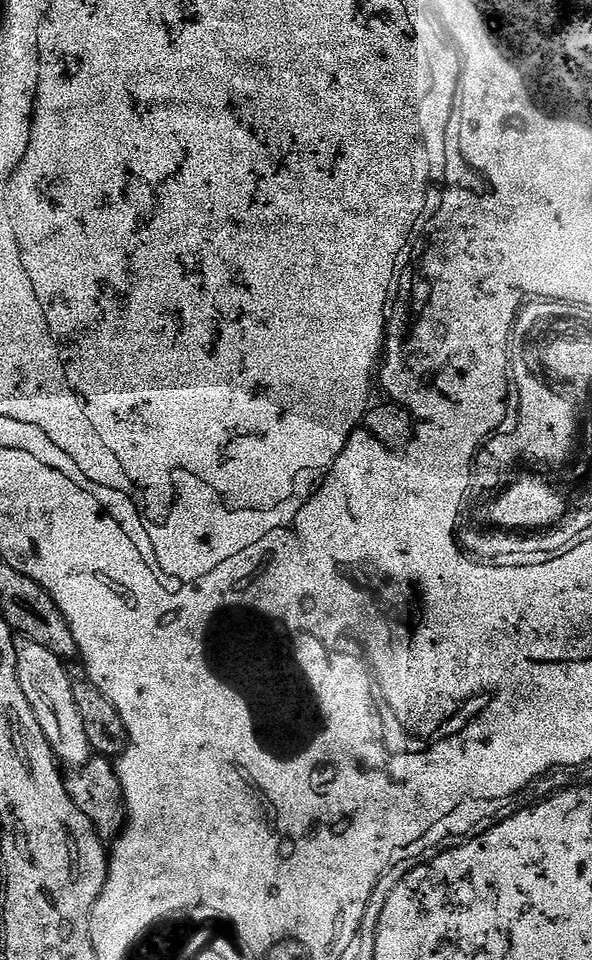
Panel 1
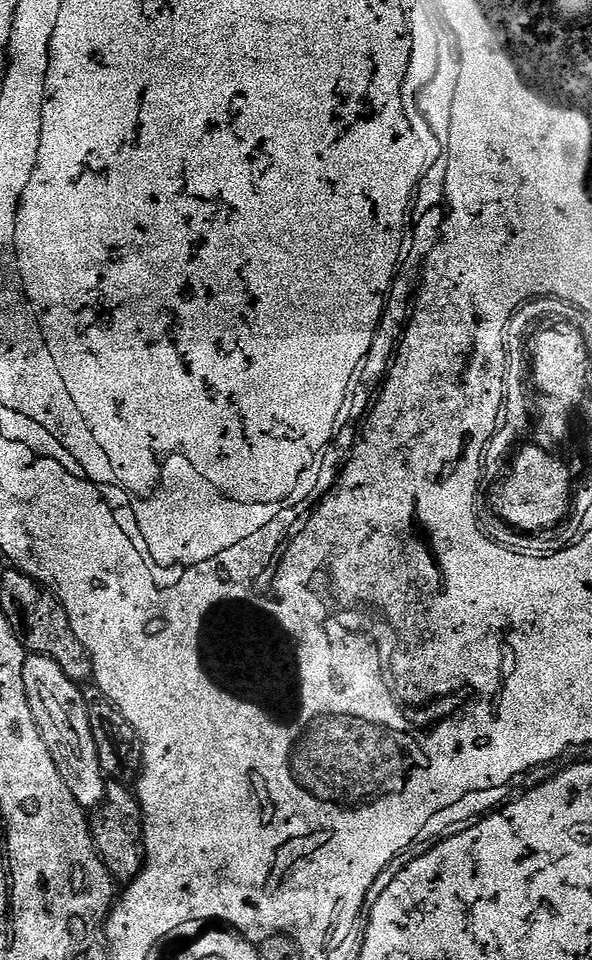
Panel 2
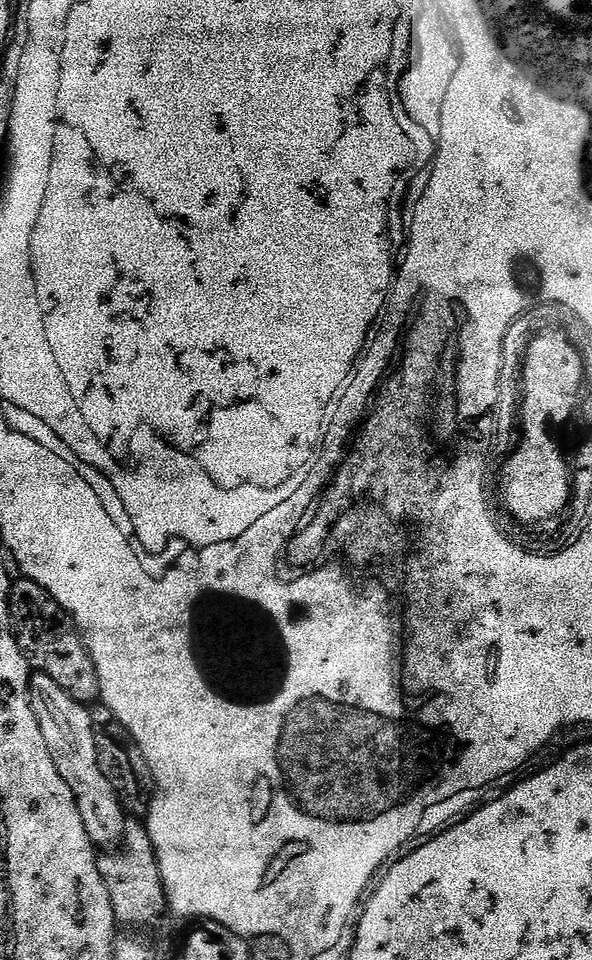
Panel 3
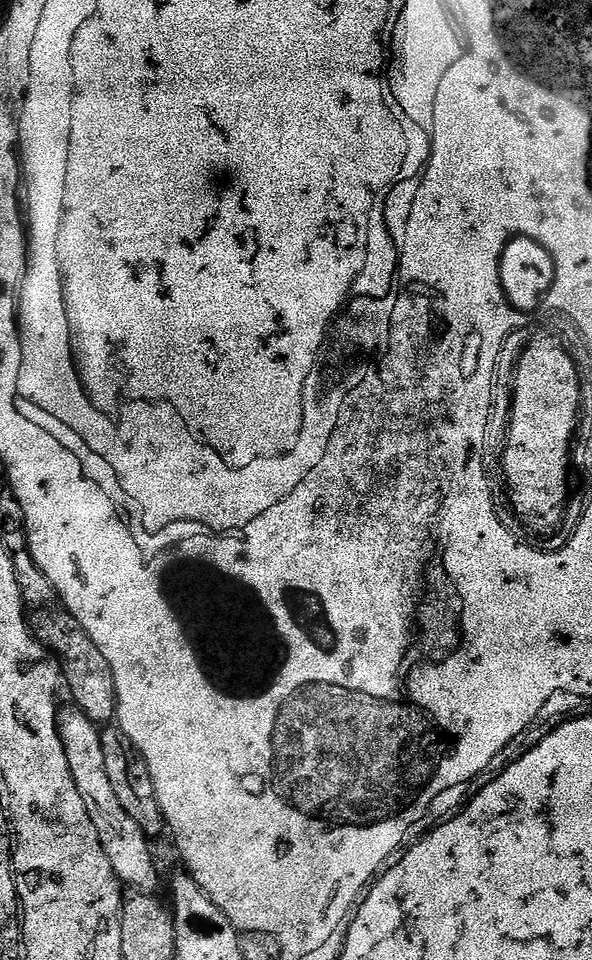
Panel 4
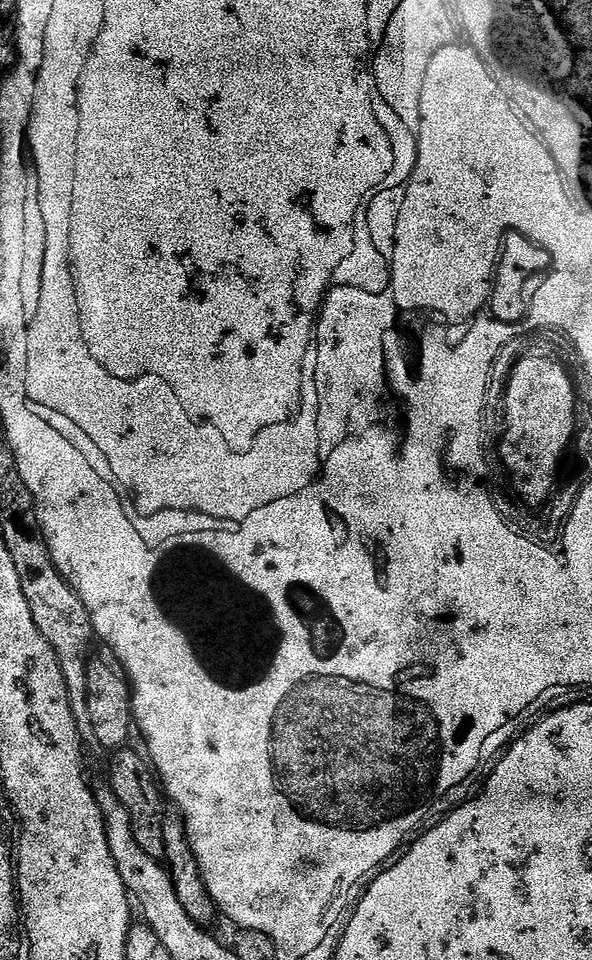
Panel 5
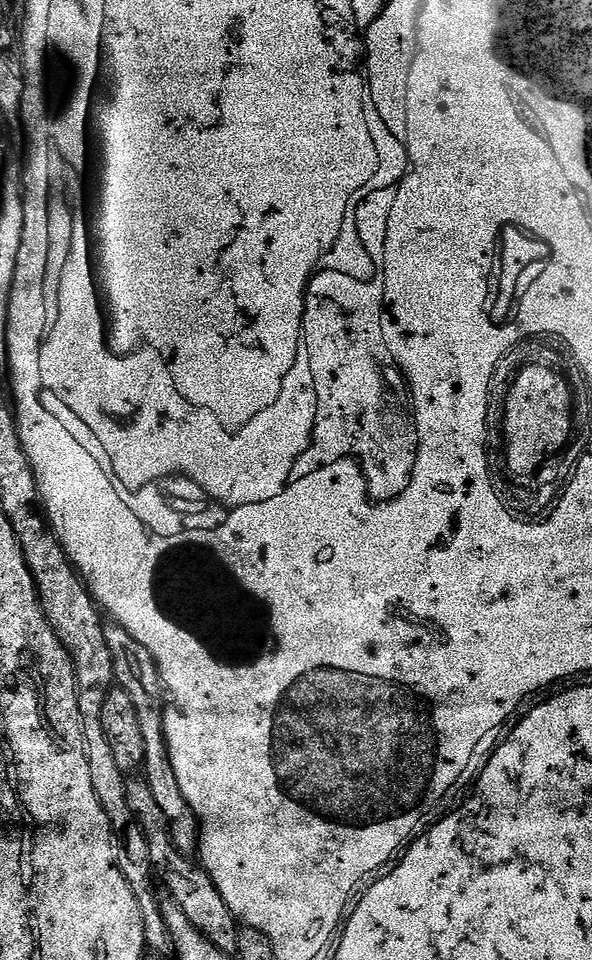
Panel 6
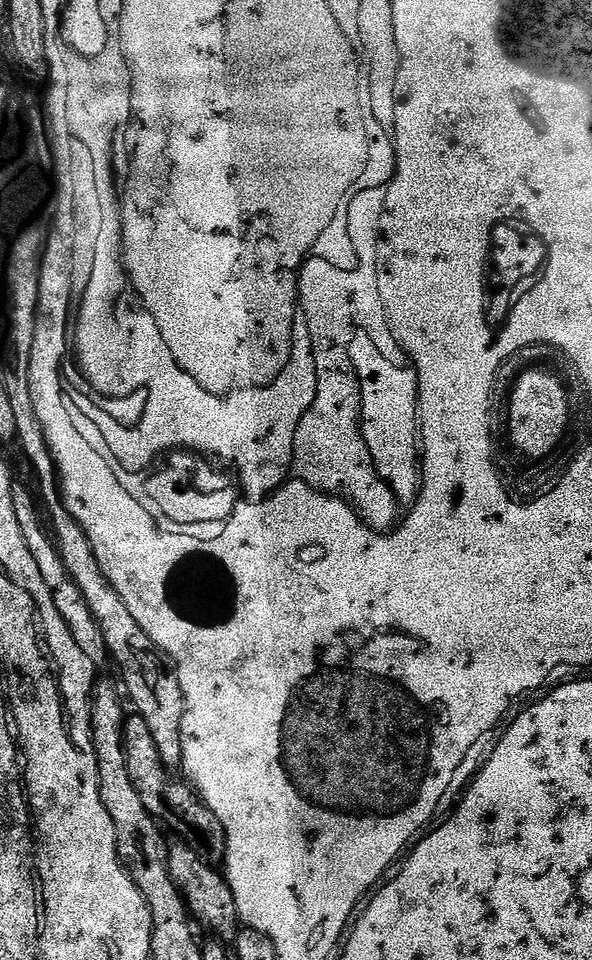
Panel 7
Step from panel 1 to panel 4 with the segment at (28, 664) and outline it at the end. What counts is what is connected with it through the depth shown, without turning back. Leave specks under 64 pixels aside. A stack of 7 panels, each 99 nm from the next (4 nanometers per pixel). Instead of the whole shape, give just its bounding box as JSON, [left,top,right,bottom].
[58,706,160,890]

